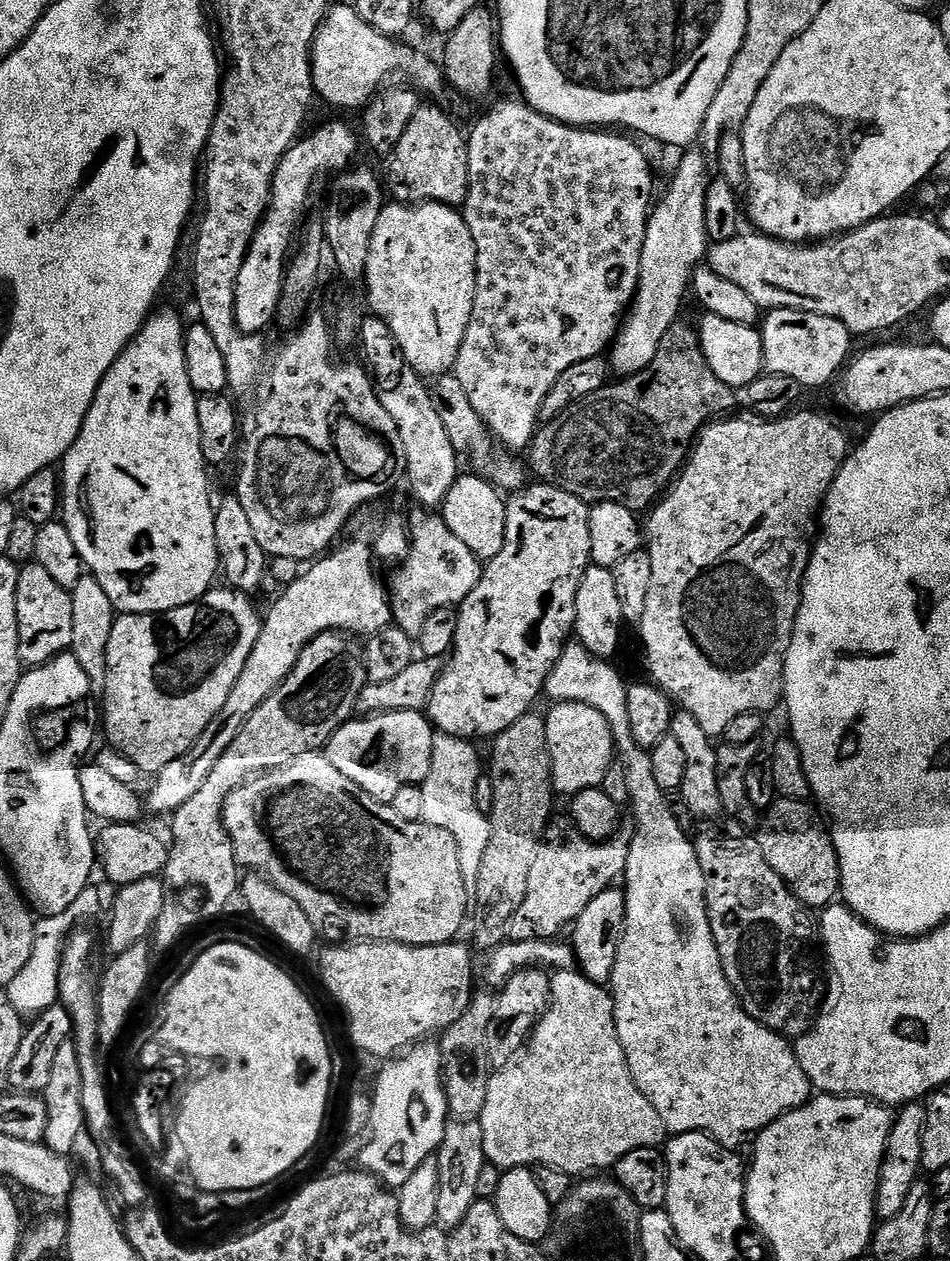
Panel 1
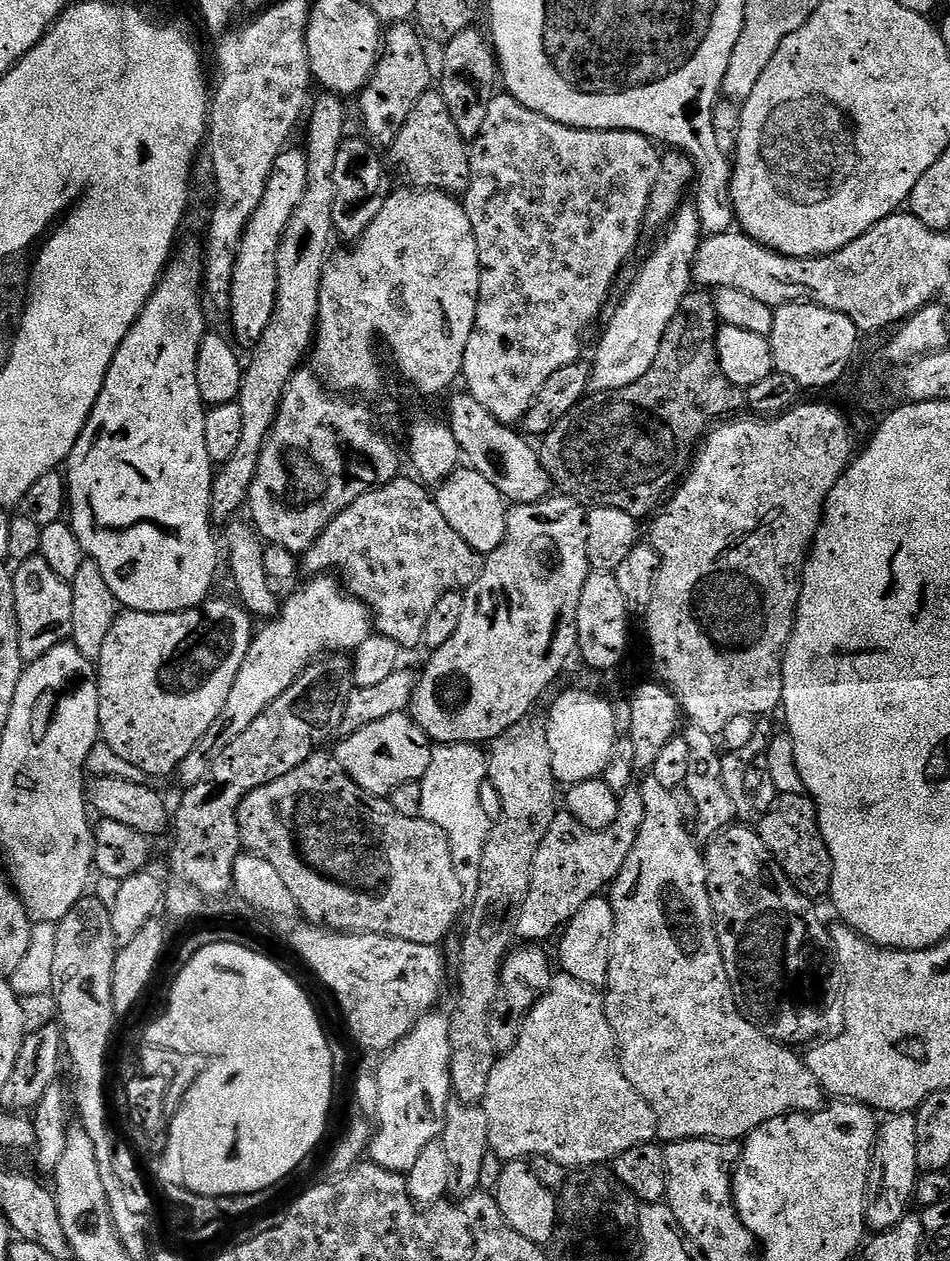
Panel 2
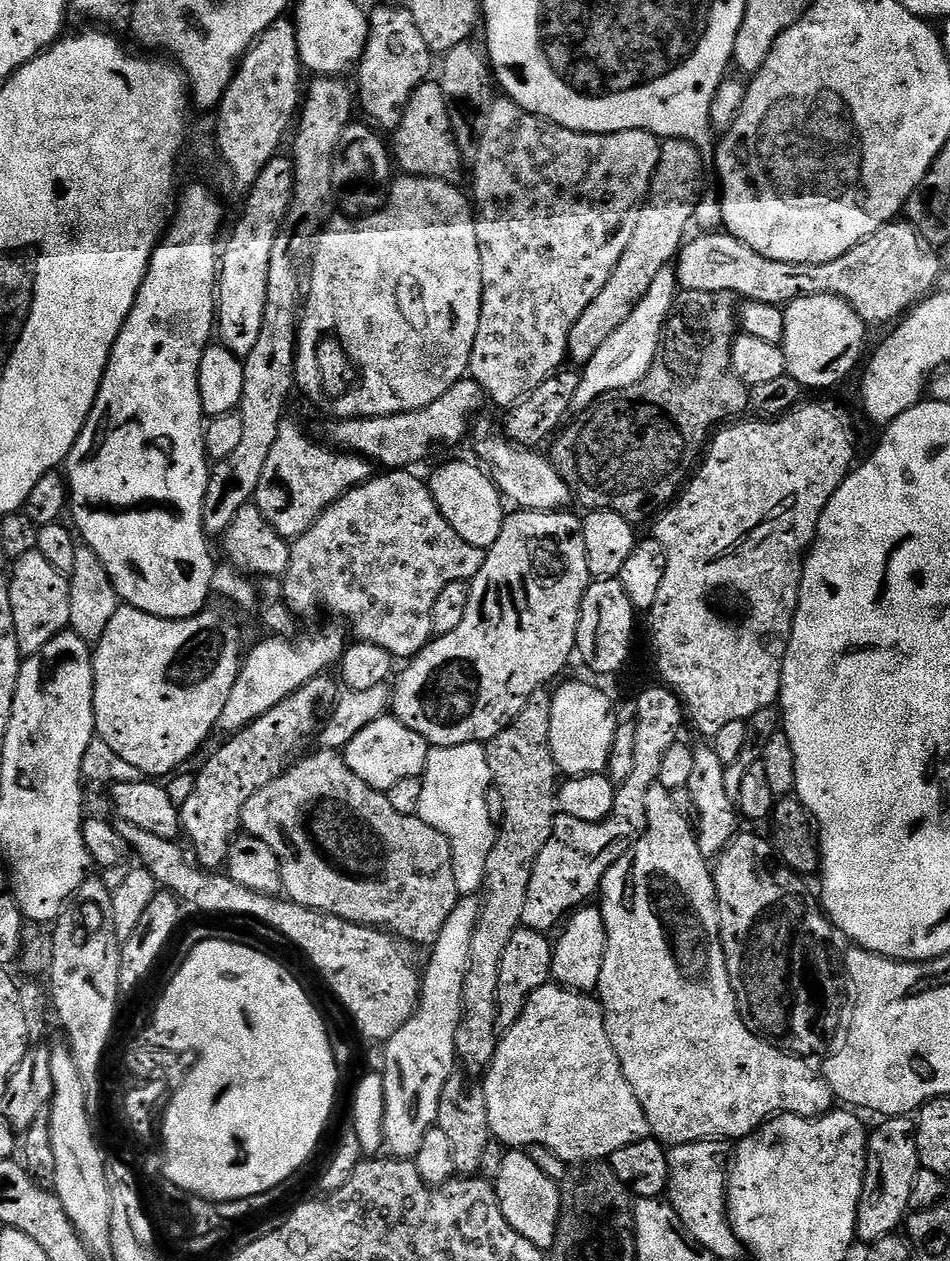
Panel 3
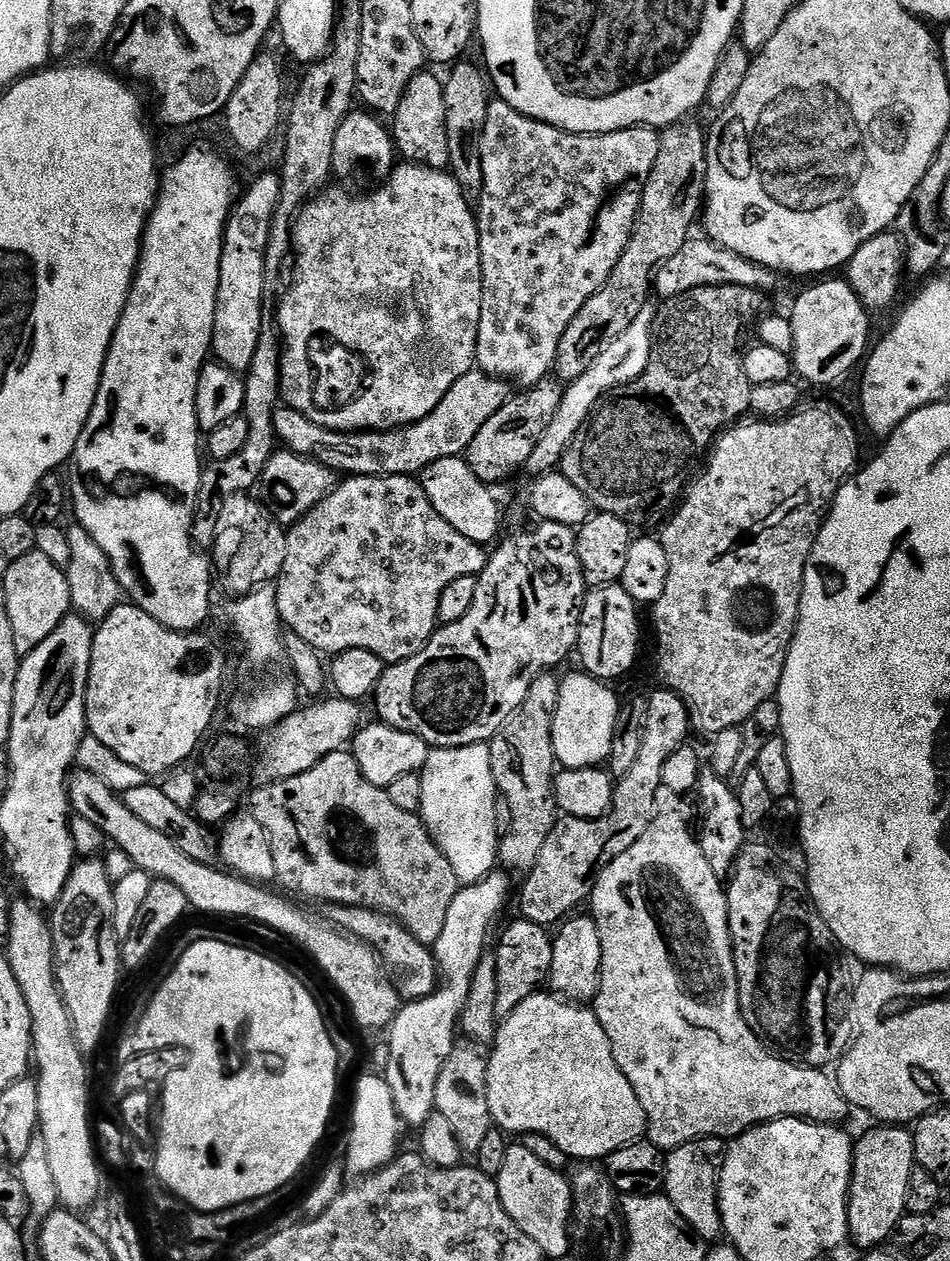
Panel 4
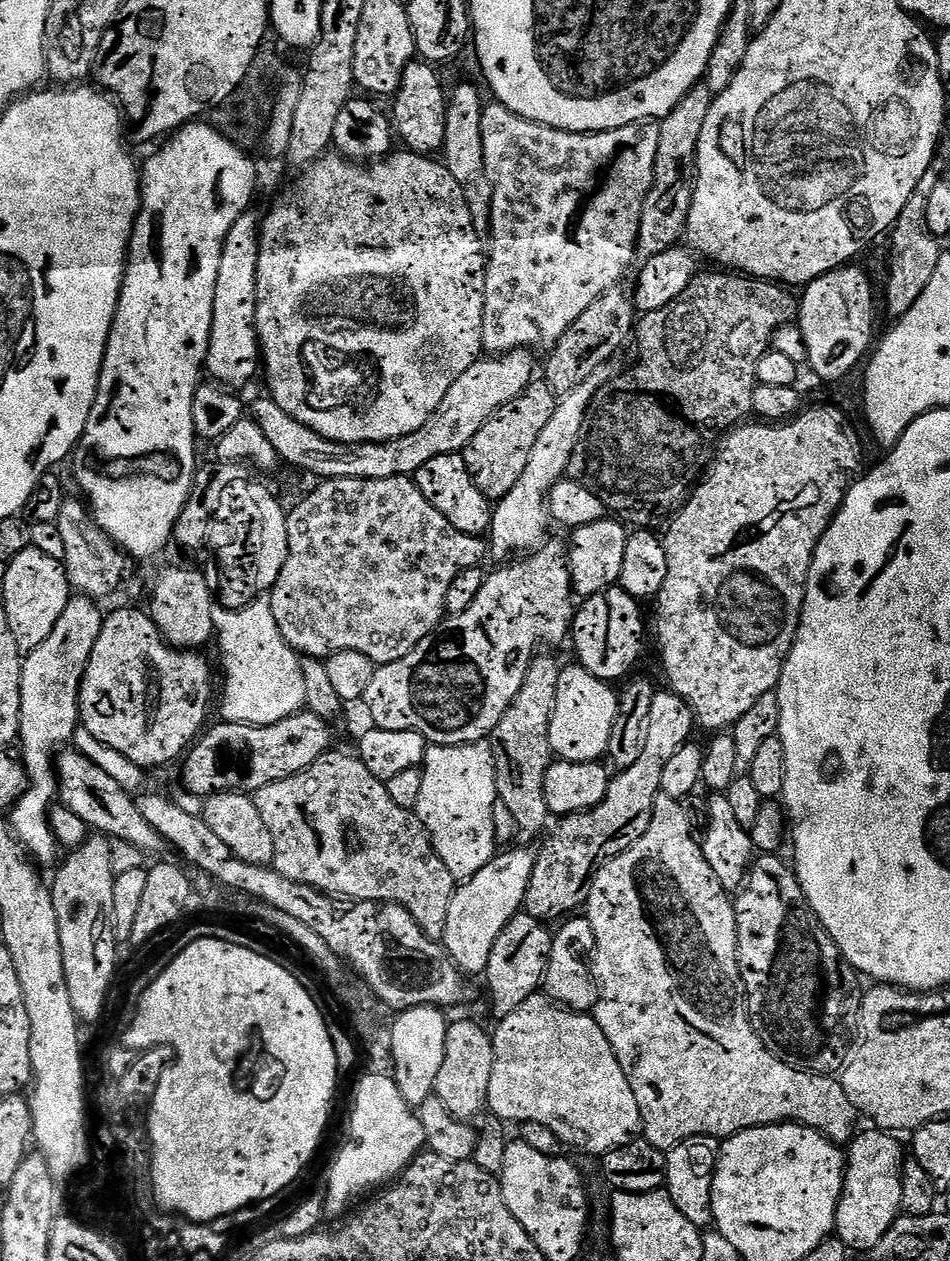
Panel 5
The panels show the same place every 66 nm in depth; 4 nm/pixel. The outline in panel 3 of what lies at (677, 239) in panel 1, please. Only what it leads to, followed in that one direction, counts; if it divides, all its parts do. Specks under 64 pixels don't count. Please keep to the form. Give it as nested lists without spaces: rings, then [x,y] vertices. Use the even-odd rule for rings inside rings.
[[[675,271],[660,272],[651,283],[650,290],[646,290],[646,294],[638,302],[638,306],[634,306],[630,318],[626,318],[626,322],[622,322],[622,326],[618,326],[618,330],[614,330],[614,334],[606,338],[606,342],[598,349],[598,354],[594,354],[594,358],[590,358],[590,362],[583,365],[578,390],[574,390],[572,399],[573,413],[585,412],[598,398],[611,392],[626,390],[646,378],[656,351],[660,349],[660,336],[664,332],[664,324],[669,314],[672,313],[672,304],[677,295]]]

